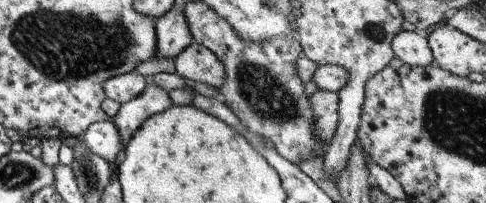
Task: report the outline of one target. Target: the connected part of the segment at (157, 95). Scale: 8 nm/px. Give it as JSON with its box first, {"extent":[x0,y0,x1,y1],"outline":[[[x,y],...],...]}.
{"extent":[113,80,172,151],"outline":[[[151,80],[148,81],[142,93],[133,97],[130,101],[121,103],[113,120],[123,139],[123,151],[132,134],[140,129],[146,119],[158,112],[162,113],[172,105],[168,92]]]}

